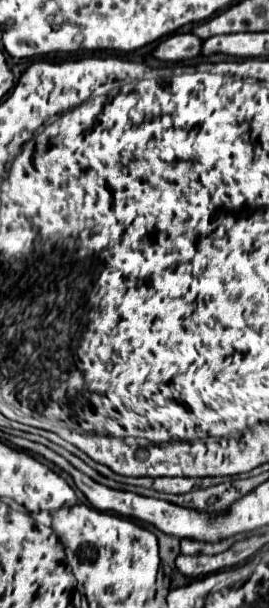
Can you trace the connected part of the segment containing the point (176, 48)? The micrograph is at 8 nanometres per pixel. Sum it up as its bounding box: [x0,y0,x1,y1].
[151,33,201,63]

